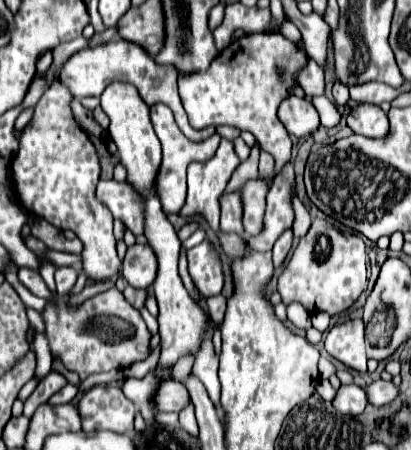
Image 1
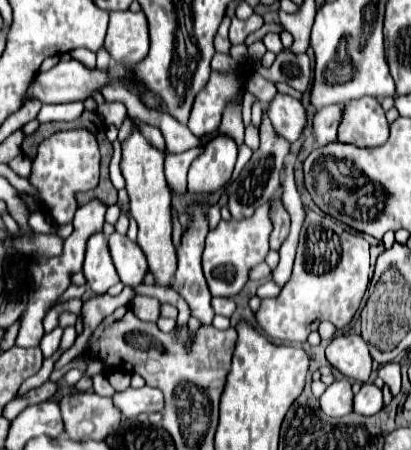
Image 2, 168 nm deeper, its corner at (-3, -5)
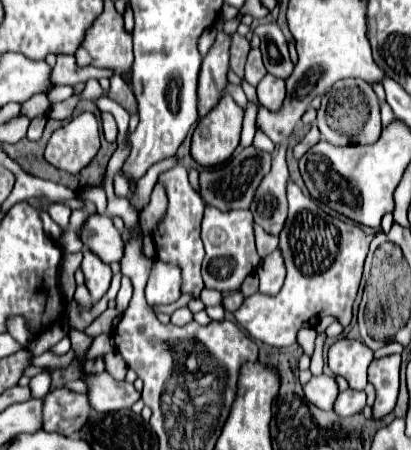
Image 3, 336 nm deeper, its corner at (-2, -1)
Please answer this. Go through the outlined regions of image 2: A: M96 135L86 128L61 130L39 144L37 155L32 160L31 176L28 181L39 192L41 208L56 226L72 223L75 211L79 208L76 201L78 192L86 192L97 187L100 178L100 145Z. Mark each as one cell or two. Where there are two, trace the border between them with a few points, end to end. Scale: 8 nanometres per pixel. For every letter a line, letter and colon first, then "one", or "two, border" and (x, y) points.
A: one

